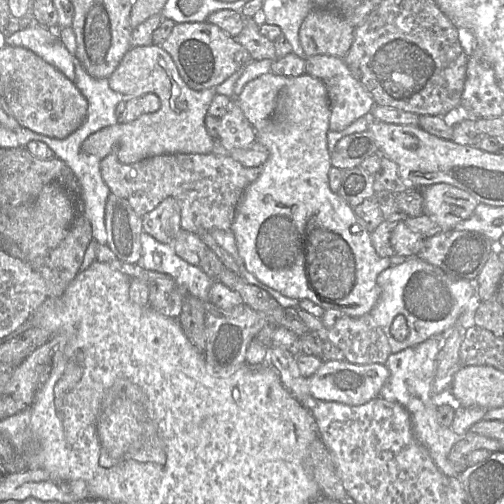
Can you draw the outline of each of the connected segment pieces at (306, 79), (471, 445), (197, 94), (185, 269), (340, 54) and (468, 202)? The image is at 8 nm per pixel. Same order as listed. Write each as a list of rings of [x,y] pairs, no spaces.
[[[303,74],[298,77],[288,77],[288,83],[280,91],[273,117],[267,125],[256,132],[256,140],[267,147],[269,157],[262,166],[260,176],[249,184],[243,193],[232,223],[231,230],[234,233],[238,252],[244,260],[245,267],[258,280],[267,286],[279,291],[290,298],[309,299],[322,306],[324,309],[333,308],[341,311],[343,315],[361,316],[369,313],[378,302],[381,289],[377,284],[377,276],[391,266],[390,257],[381,257],[377,254],[371,242],[371,233],[367,230],[365,222],[356,215],[354,208],[329,187],[328,173],[331,164],[331,153],[327,146],[327,133],[329,131],[330,104],[325,84],[318,78]]]
[[[468,432],[462,436],[460,441],[453,445],[448,454],[448,459],[460,474],[468,468],[468,455],[478,449],[500,452],[501,446],[499,441],[496,439]]]
[[[160,45],[131,47],[108,80],[110,88],[125,98],[155,94],[160,100],[160,108],[156,112],[143,113],[130,123],[119,122],[89,135],[82,142],[82,153],[103,159],[113,152],[122,164],[133,164],[163,154],[212,152],[215,140],[209,135],[204,121],[217,92],[214,88],[200,91],[189,88],[172,57]]]
[[[148,233],[140,234],[142,255],[137,264],[147,270],[157,271],[172,277],[185,292],[202,301],[209,300],[209,290],[216,279],[207,275],[199,265],[182,259],[172,244],[164,244]]]
[[[312,9],[299,29],[306,57],[328,55],[343,59],[353,42],[354,27],[332,9]]]
[[[445,183],[420,188],[423,196],[423,213],[441,229],[448,231],[471,217],[478,202],[466,191]]]

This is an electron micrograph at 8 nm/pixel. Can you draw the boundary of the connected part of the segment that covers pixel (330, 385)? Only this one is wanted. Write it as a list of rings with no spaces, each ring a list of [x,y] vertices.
[[[323,360],[319,369],[309,377],[309,388],[313,397],[319,400],[336,401],[349,405],[361,405],[376,397],[390,375],[385,364],[352,363],[343,360]]]

